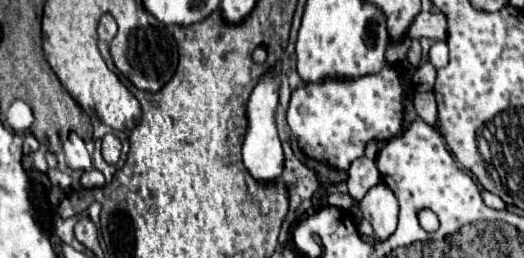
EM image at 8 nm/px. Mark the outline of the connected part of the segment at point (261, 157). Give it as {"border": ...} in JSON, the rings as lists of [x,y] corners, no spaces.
{"border":[[[269,70],[251,92],[251,98],[247,104],[249,130],[243,142],[243,164],[251,172],[251,176],[261,182],[277,182],[281,180],[281,172],[283,172],[283,150],[277,136],[277,126],[275,126],[277,86],[279,86],[279,74],[275,70]]]}

